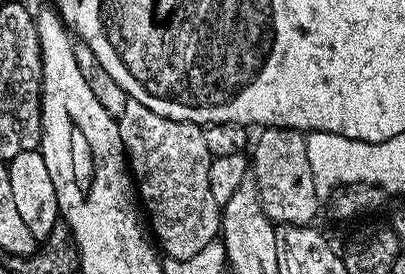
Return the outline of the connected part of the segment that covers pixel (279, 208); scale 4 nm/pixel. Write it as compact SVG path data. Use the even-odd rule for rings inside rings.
M264 128L261 133L250 152L250 170L260 190L262 210L277 226L311 225L318 197L306 155L307 135L293 128Z

